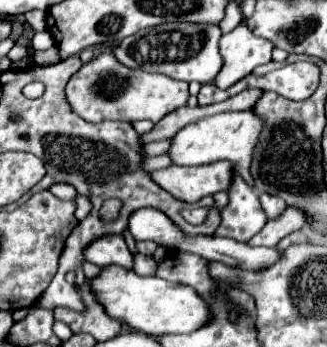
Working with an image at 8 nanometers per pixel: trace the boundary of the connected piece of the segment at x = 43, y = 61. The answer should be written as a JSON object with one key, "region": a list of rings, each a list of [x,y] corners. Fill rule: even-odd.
{"region":[[[34,51],[32,54],[35,64],[47,66],[59,61],[58,52]]]}

